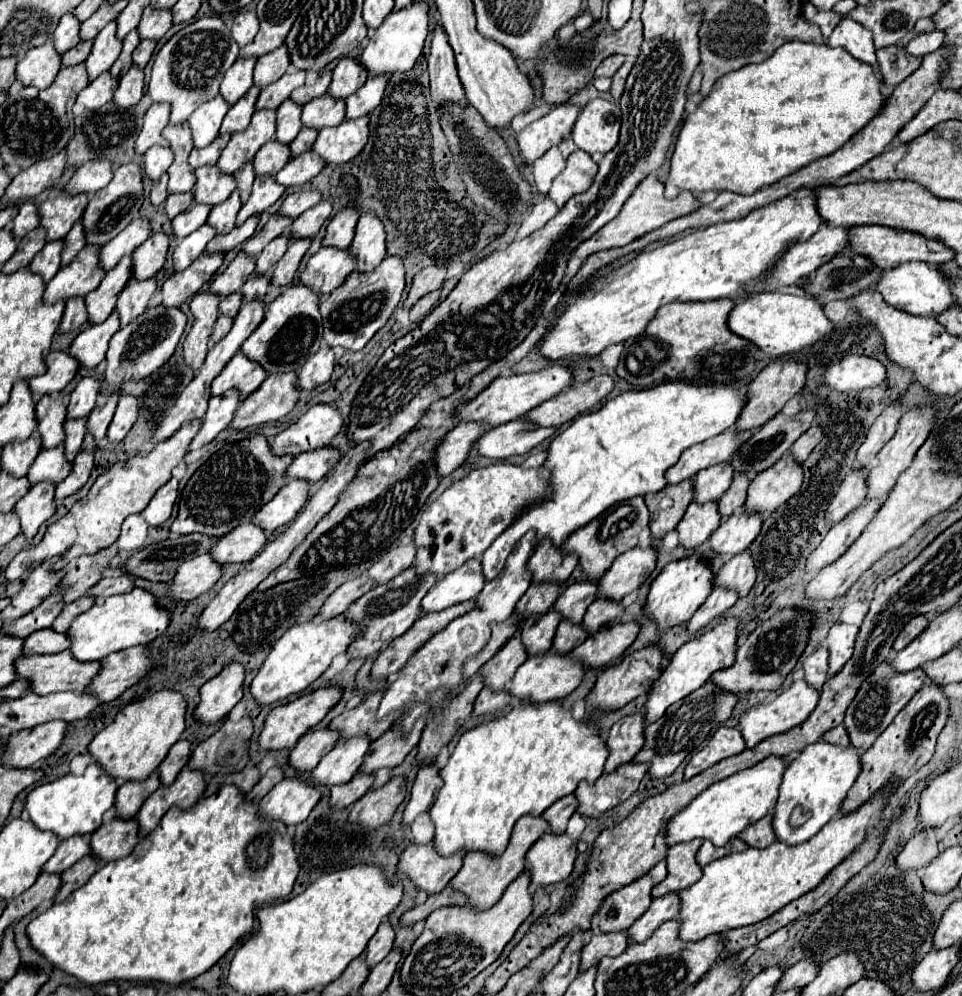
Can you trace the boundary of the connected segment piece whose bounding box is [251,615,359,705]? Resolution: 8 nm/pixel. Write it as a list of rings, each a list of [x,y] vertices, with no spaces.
[[[345,615],[319,623],[309,621],[309,623],[293,625],[273,645],[271,653],[267,655],[265,663],[261,665],[259,673],[251,683],[251,695],[259,705],[271,705],[275,701],[287,699],[289,695],[305,691],[331,665],[335,655],[347,651],[351,637],[355,637],[357,633],[359,633],[357,625],[349,623]]]

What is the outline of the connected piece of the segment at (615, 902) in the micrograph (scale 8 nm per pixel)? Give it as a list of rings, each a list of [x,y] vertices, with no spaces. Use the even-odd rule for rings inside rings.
[[[659,861],[655,867],[651,867],[645,875],[641,875],[633,883],[607,895],[599,907],[599,915],[601,915],[599,929],[603,933],[629,929],[649,909],[653,901],[651,889],[657,883],[661,883],[665,875],[667,875],[665,861]]]

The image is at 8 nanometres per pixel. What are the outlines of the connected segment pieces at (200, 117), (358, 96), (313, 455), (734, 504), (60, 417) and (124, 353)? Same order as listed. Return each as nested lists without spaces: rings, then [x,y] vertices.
[[[215,97],[213,101],[207,101],[201,105],[193,117],[189,117],[189,125],[193,131],[193,145],[197,149],[209,145],[217,135],[223,117],[227,115],[229,105],[223,101],[223,97]]]
[[[369,77],[367,83],[347,99],[347,121],[367,117],[383,99],[387,77]]]
[[[321,447],[317,451],[299,453],[293,459],[291,467],[287,469],[287,477],[289,479],[307,479],[307,481],[315,483],[323,475],[327,475],[337,465],[339,459],[341,459],[341,453],[335,447]]]
[[[735,475],[731,487],[725,491],[725,495],[719,499],[719,515],[729,517],[737,511],[741,511],[745,497],[747,497],[747,487],[749,487],[749,477],[747,475]]]
[[[45,395],[37,403],[37,431],[41,449],[57,447],[65,439],[65,401],[59,395]]]
[[[163,305],[157,307],[147,307],[145,313],[141,313],[137,319],[133,319],[127,327],[119,329],[109,343],[109,351],[107,351],[107,367],[105,367],[105,383],[109,387],[121,387],[127,381],[133,381],[135,375],[137,377],[149,377],[151,373],[155,373],[157,369],[161,369],[161,365],[165,365],[169,361],[169,357],[173,355],[183,329],[185,329],[185,315],[181,313],[181,309],[165,309]]]

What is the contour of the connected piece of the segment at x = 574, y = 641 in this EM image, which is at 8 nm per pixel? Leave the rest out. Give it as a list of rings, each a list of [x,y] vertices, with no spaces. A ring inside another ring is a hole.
[[[561,621],[553,639],[553,649],[559,655],[565,655],[569,651],[573,651],[577,645],[581,645],[581,641],[585,641],[587,633],[583,631],[581,625],[573,625],[571,621]]]

